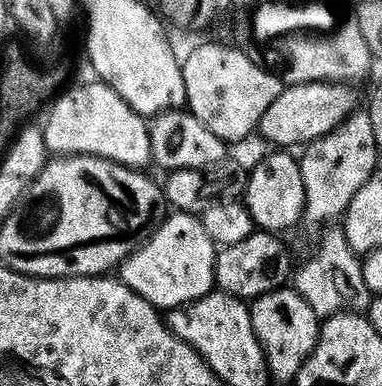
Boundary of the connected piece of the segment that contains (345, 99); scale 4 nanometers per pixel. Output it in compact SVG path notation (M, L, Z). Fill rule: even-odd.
M348 83L291 84L283 88L282 94L274 100L266 116L262 118L260 133L263 133L274 147L304 147L333 132L353 115L358 101L355 89L355 86Z

